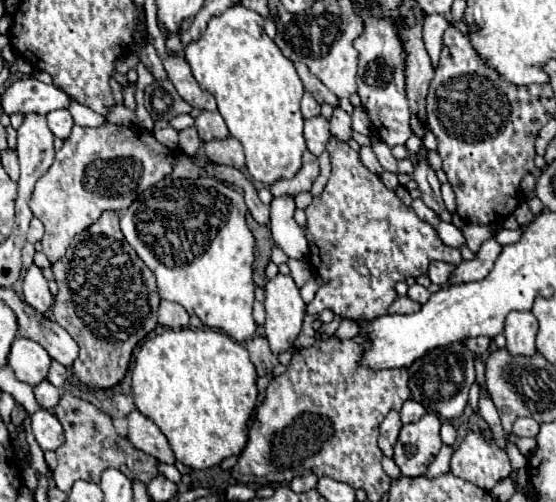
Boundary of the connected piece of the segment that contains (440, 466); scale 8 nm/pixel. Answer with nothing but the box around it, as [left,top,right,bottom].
[425,445,453,479]

